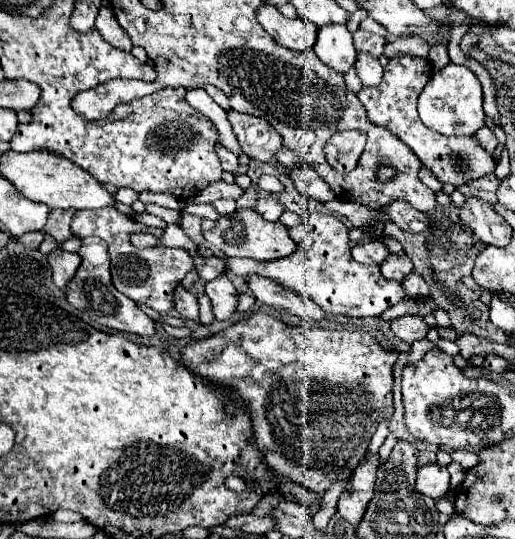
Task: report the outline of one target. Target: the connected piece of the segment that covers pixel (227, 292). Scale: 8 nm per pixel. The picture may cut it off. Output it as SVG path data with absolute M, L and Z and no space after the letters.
M221 274L215 280L207 282L205 292L207 292L209 300L211 300L215 320L219 320L219 322L231 320L233 312L237 310L237 292L235 292L231 280L227 278L227 274Z

